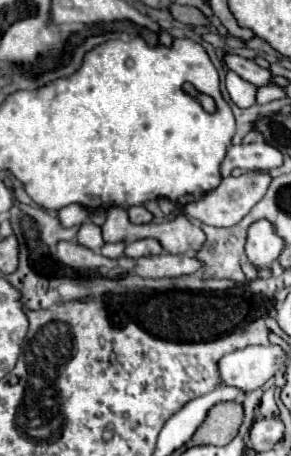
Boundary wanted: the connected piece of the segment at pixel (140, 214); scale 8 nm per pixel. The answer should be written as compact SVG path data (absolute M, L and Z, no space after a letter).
M144 206L128 208L128 216L130 216L130 222L134 222L134 224L150 224L154 220L154 216Z

